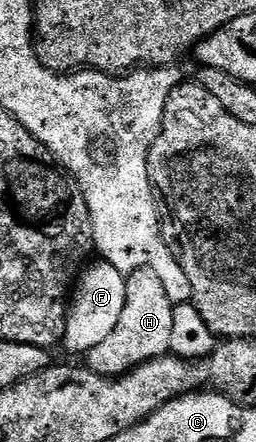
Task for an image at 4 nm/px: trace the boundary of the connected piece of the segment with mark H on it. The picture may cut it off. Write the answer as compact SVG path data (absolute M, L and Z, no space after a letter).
M138 270L128 274L125 312L121 312L121 320L117 320L117 328L109 332L109 337L87 351L85 355L87 369L102 374L104 378L117 378L131 373L149 360L168 357L171 354L175 308L176 303L169 300L165 284L161 284L157 272Z

